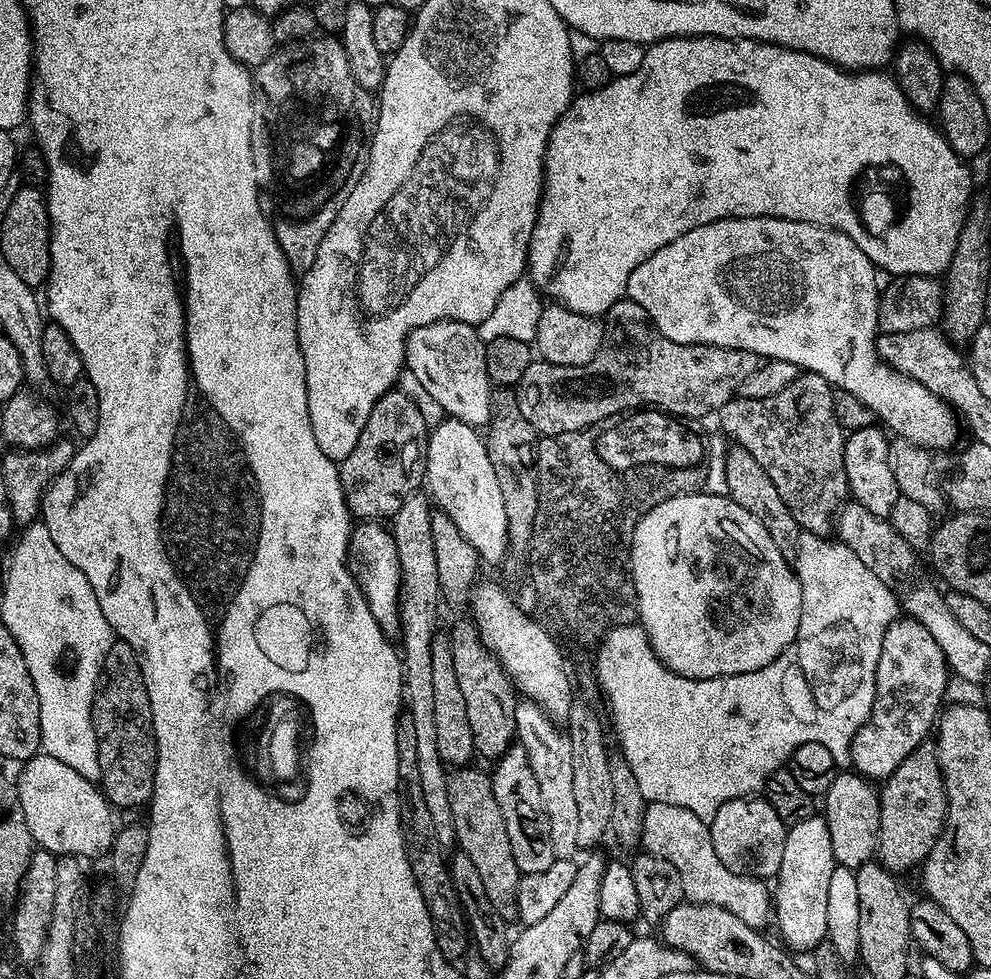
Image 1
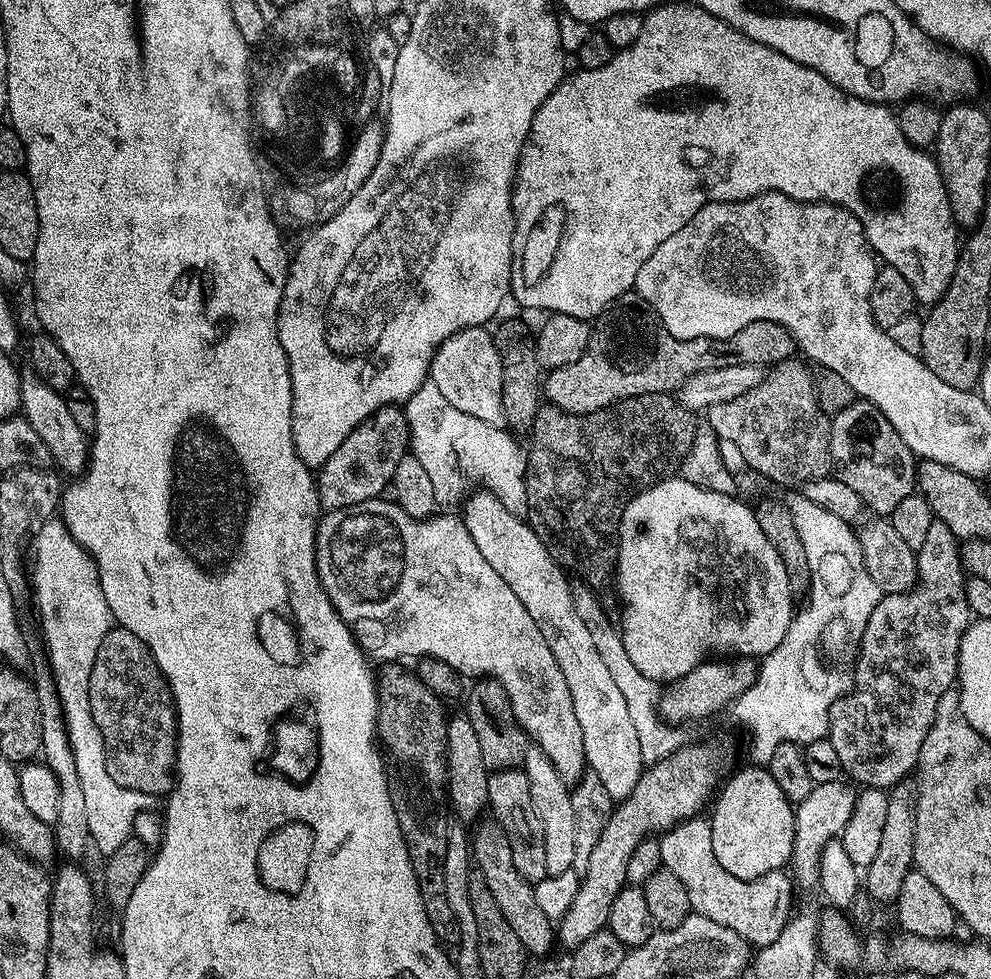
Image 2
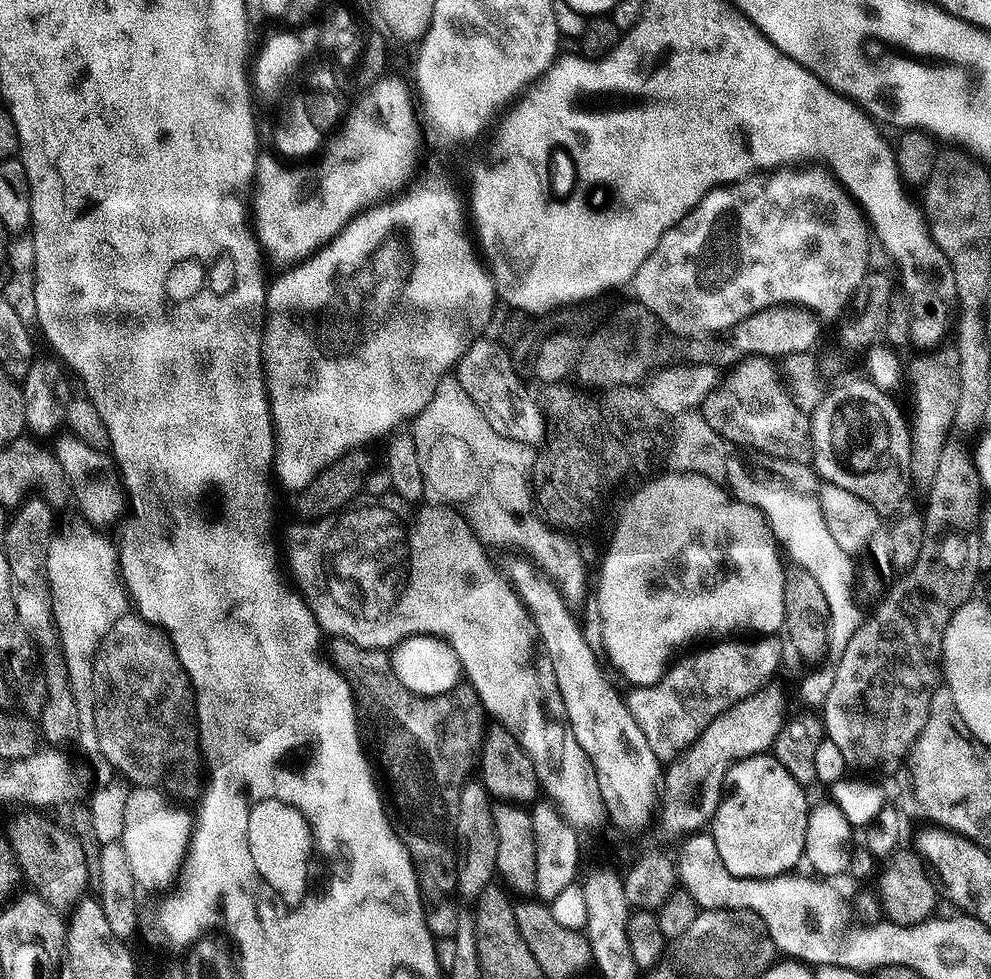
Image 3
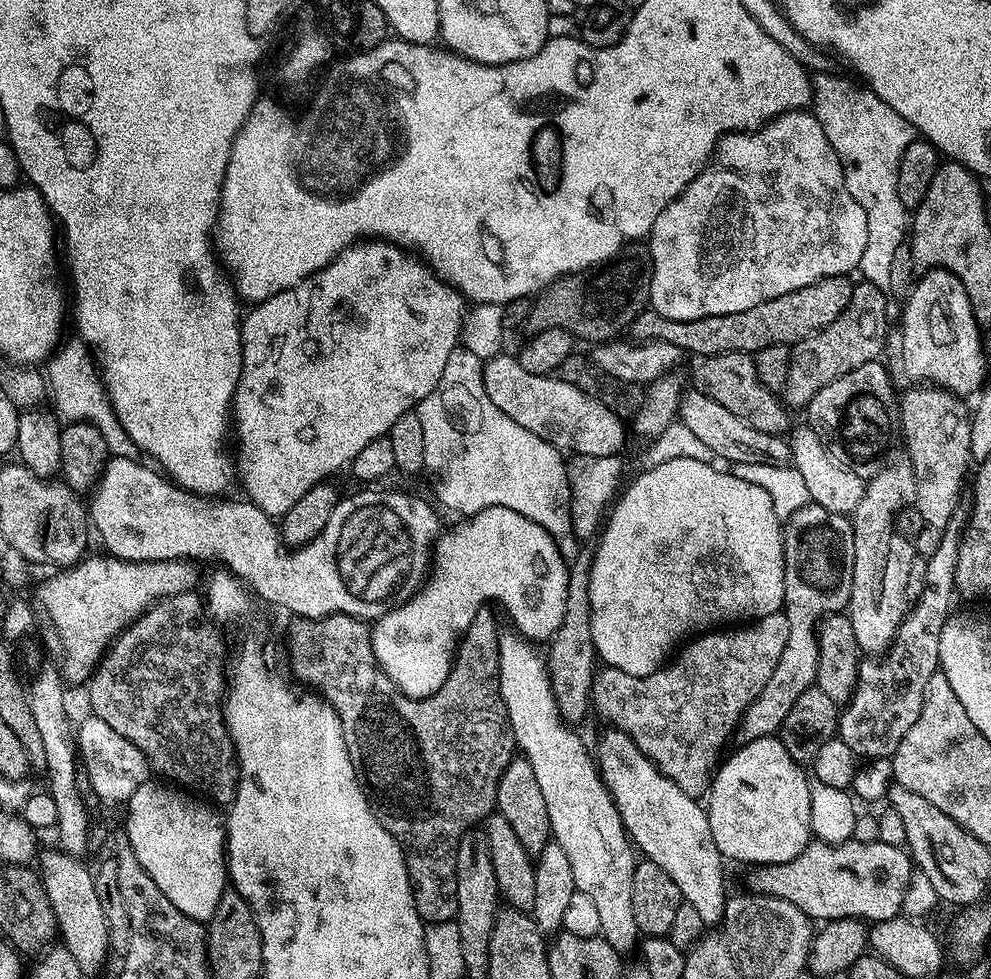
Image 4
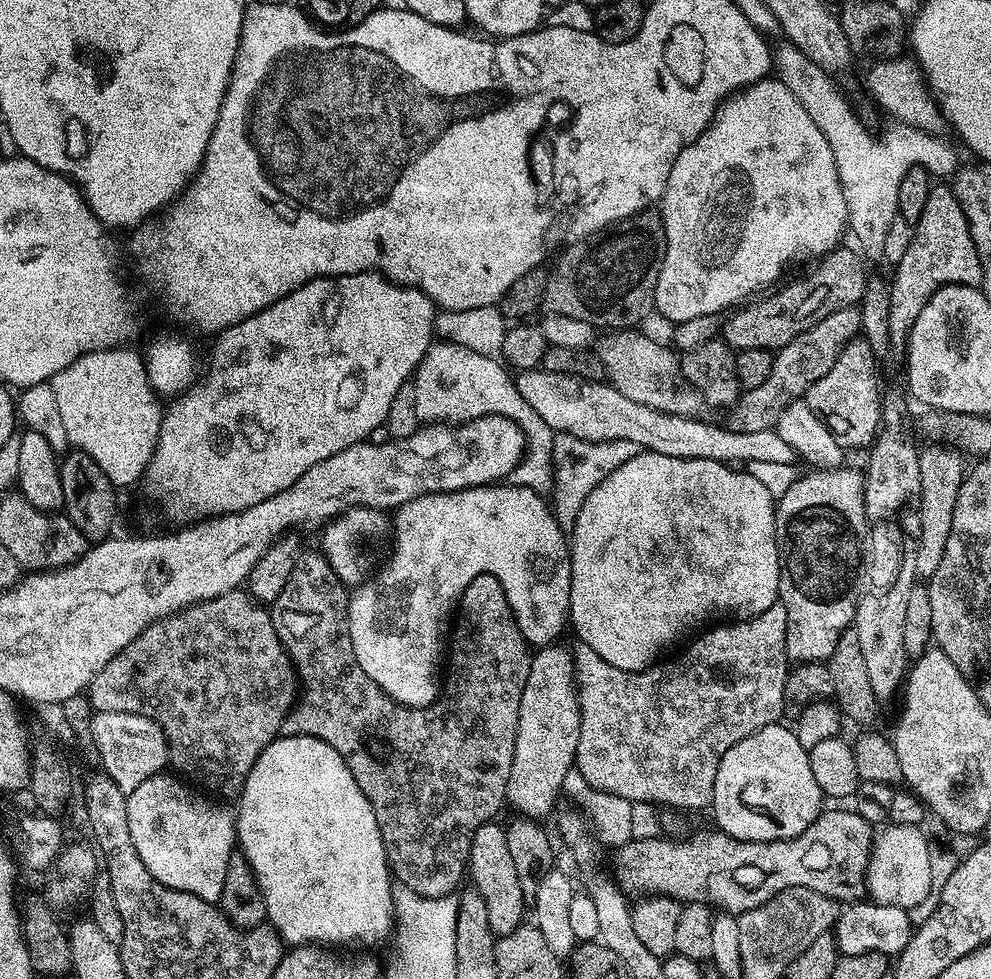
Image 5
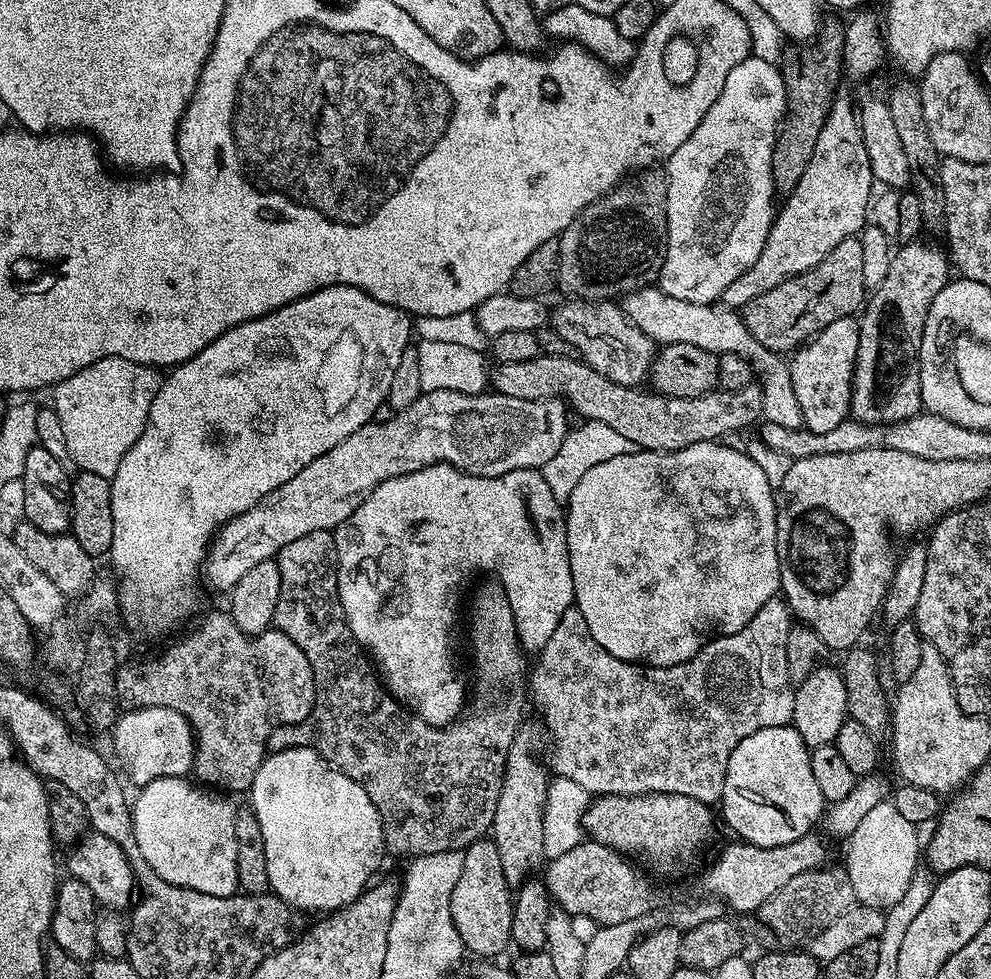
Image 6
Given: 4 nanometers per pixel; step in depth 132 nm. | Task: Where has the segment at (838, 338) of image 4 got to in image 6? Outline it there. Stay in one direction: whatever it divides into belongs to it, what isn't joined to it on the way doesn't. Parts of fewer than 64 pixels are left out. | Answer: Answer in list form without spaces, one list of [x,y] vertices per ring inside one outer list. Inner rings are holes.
[[[541,354],[530,358],[530,362],[497,363],[496,369],[490,372],[491,391],[527,400],[563,398],[575,415],[577,412],[585,421],[602,422],[610,426],[610,430],[618,430],[645,452],[677,452],[694,442],[728,438],[731,432],[755,425],[764,411],[764,395],[756,382],[746,386],[746,390],[717,390],[698,398],[670,398],[651,390],[640,392],[644,390],[610,382],[610,378],[572,356]]]

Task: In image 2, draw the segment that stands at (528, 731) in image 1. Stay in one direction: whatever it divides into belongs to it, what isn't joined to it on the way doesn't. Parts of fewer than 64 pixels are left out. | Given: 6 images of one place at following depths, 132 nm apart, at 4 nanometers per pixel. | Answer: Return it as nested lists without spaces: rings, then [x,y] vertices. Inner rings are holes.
[[[528,747],[522,767],[526,778],[530,778],[530,798],[534,798],[534,810],[538,810],[538,818],[542,818],[542,834],[546,834],[546,870],[549,876],[562,874],[562,870],[572,868],[576,845],[572,788],[540,747]]]

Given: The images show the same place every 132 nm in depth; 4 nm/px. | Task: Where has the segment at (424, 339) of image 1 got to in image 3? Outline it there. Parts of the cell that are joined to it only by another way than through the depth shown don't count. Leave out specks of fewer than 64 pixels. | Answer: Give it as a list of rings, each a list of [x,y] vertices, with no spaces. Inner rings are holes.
[[[481,338],[475,340],[466,350],[460,363],[454,369],[454,375],[462,390],[474,398],[478,410],[506,438],[514,438],[514,442],[531,444],[540,436],[541,423],[546,418],[546,412],[534,397],[528,393],[526,385],[520,381],[517,365],[512,363],[509,349],[495,339]]]

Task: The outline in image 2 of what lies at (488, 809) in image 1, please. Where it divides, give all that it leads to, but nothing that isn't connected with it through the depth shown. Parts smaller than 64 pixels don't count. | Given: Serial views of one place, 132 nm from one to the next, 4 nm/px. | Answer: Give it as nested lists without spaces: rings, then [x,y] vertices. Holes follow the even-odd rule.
[[[484,818],[475,825],[476,833],[470,836],[470,855],[474,861],[475,871],[486,878],[486,886],[490,886],[490,894],[494,894],[494,902],[502,909],[506,922],[518,934],[522,946],[533,957],[544,956],[554,944],[554,924],[542,914],[541,907],[534,899],[534,886],[514,866],[514,854],[510,851],[510,838],[502,830],[497,820]]]

